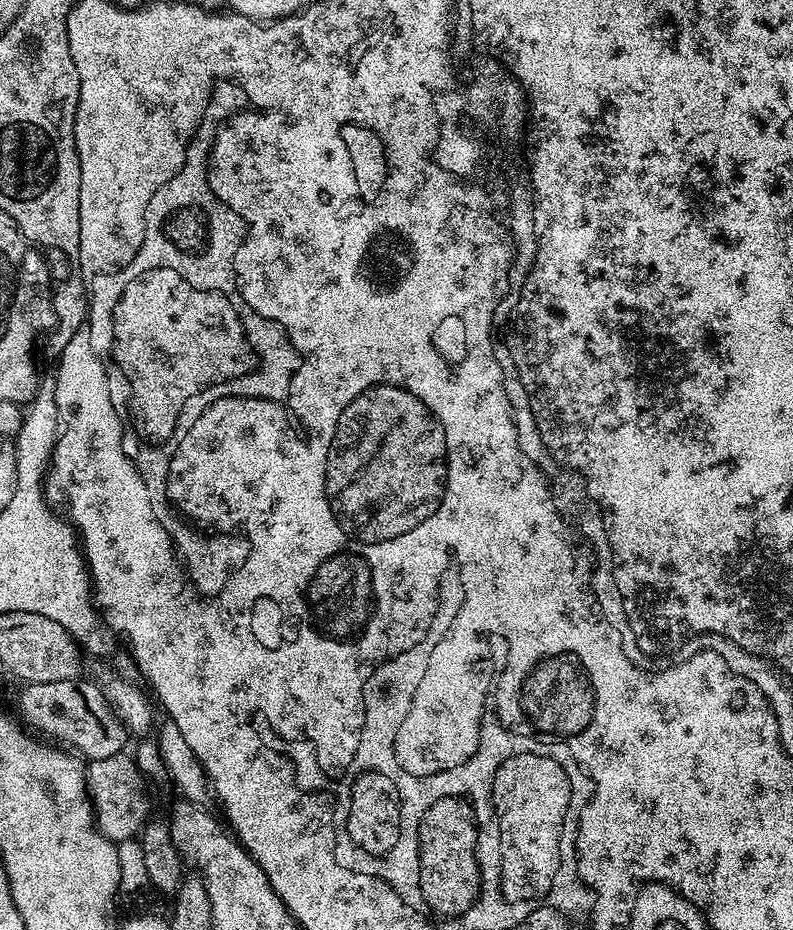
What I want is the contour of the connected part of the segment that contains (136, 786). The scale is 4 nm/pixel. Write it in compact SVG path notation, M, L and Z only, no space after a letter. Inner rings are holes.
M123 751L110 754L110 758L93 760L87 765L86 779L100 835L113 842L139 837L140 829L150 818L149 789L135 759L127 751Z

